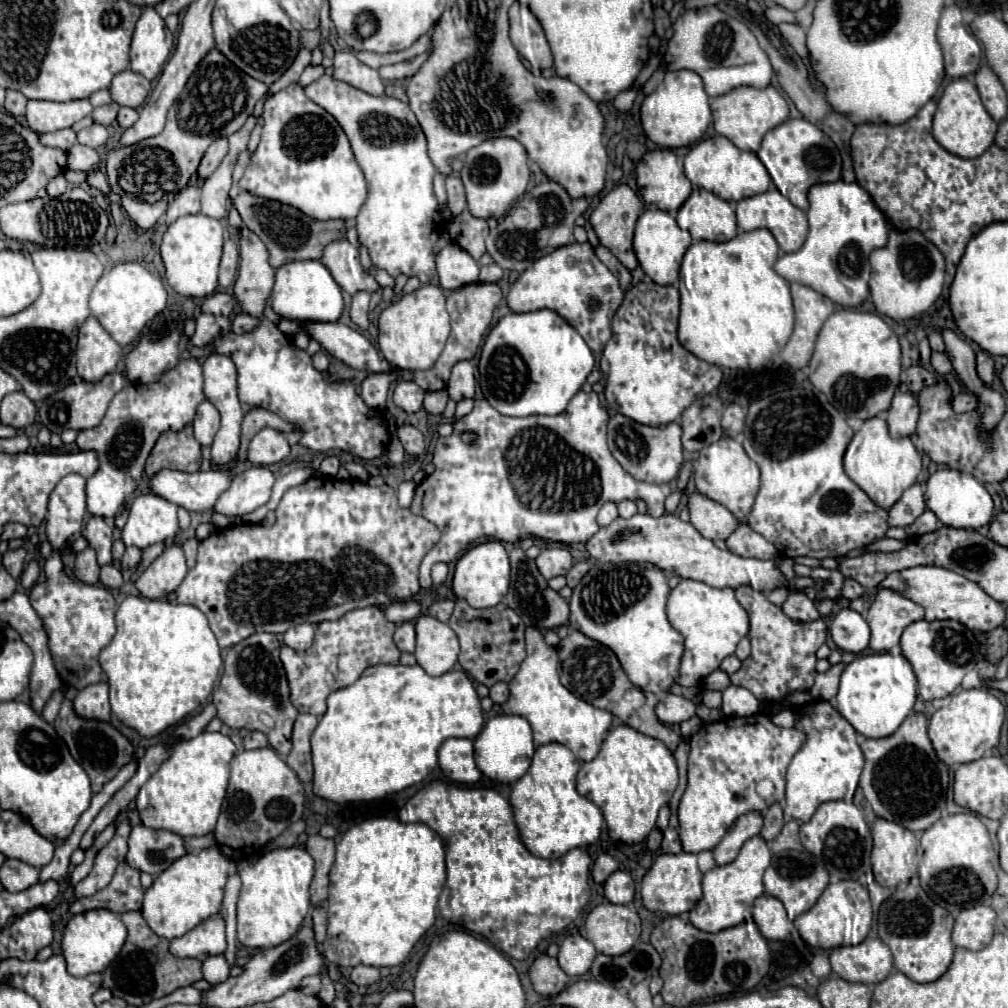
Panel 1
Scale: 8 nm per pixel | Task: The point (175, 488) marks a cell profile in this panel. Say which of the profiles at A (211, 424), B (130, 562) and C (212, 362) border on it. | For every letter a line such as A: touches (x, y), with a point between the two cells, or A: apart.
A: apart
B: apart
C: touches (218, 467)

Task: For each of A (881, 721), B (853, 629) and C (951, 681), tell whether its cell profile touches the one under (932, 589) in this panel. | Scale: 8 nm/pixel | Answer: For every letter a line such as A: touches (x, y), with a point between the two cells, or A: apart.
A: apart
B: apart
C: touches (954, 621)

